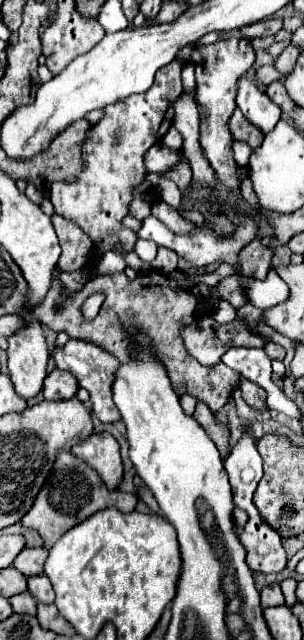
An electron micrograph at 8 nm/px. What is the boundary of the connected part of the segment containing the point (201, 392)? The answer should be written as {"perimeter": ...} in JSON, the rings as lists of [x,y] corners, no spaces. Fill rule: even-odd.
{"perimeter":[[[55,269],[53,285],[51,285],[45,301],[33,309],[35,319],[39,319],[43,325],[47,325],[55,333],[65,331],[71,339],[83,339],[83,341],[103,347],[105,351],[115,355],[121,363],[129,361],[131,345],[129,345],[129,337],[123,333],[123,329],[119,325],[121,325],[121,321],[131,321],[133,325],[139,325],[153,339],[153,345],[159,351],[159,359],[165,363],[171,383],[173,383],[173,389],[179,398],[186,393],[192,395],[195,399],[207,403],[213,413],[217,413],[227,403],[227,397],[233,393],[233,387],[239,383],[241,375],[231,371],[223,363],[217,363],[213,367],[203,367],[197,359],[191,359],[191,355],[187,353],[185,343],[179,335],[183,326],[195,323],[193,314],[197,299],[193,297],[193,294],[185,293],[185,291],[173,291],[169,287],[169,277],[165,277],[157,271],[137,275],[133,281],[127,279],[125,273],[113,273],[113,275],[101,275],[101,277],[89,279],[79,293],[65,299],[63,307],[59,311],[55,311],[55,303],[63,299],[61,283],[57,281],[57,275],[59,275],[59,269]],[[95,291],[103,291],[105,301],[101,305],[99,315],[93,321],[83,323],[81,303]]]}

